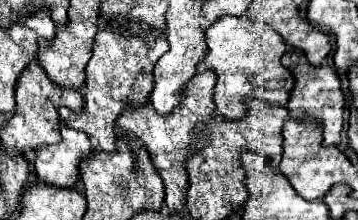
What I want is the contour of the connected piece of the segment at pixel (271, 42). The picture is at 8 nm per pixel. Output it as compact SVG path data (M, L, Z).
M221 17L205 33L207 53L197 65L197 73L209 69L217 75L215 107L227 121L239 121L247 115L245 101L249 97L265 99L281 107L287 105L287 97L293 85L289 71L281 65L281 57L287 51L283 39L267 25L255 23L251 17Z

